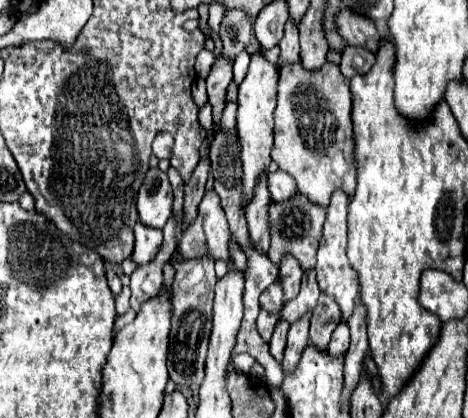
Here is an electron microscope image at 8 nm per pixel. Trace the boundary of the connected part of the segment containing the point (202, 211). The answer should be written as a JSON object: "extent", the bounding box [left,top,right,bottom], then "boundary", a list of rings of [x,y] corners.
{"extent":[180,190,230,260],"boundary":[[[214,190],[206,192],[198,206],[196,218],[180,240],[180,252],[184,258],[210,256],[214,260],[226,260],[228,242],[230,230],[224,210],[220,208],[220,196],[216,196]]]}

